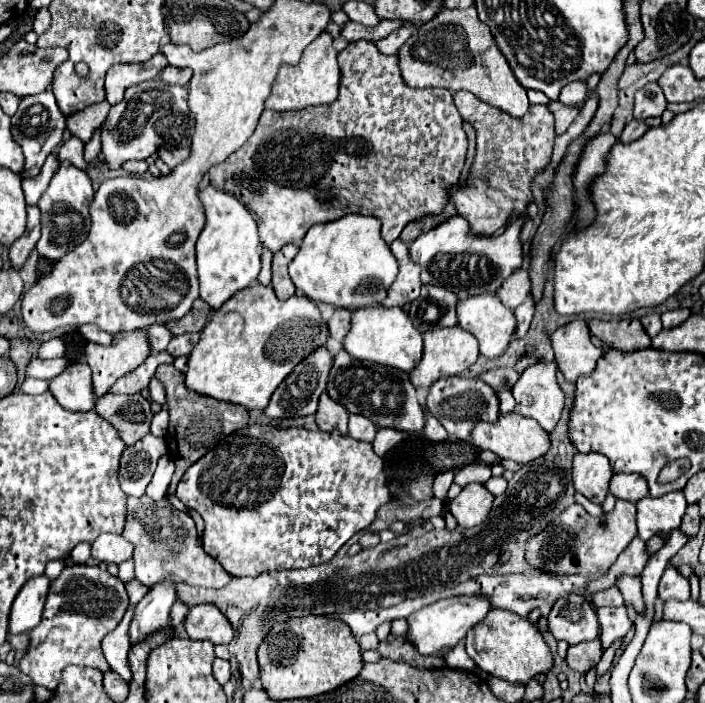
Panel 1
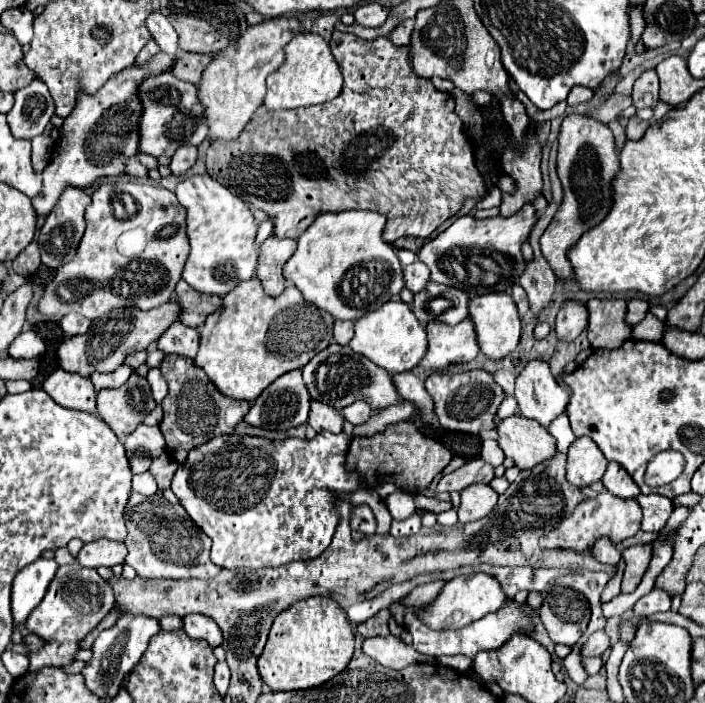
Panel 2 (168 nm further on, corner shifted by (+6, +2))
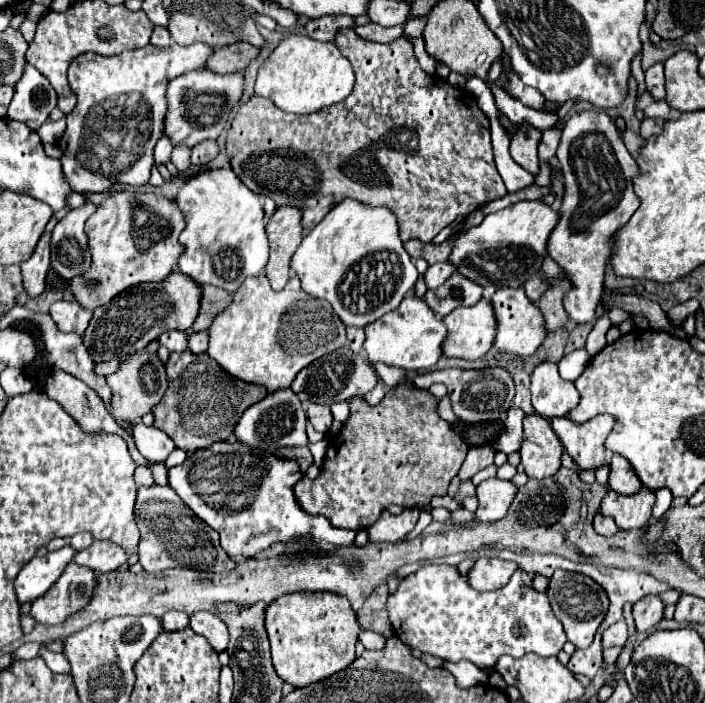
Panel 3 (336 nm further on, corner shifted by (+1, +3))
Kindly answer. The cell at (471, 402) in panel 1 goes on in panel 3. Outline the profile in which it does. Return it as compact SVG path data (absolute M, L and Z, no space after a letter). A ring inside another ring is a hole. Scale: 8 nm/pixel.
M488 367L488 369L442 369L430 371L424 375L414 377L416 389L428 389L432 383L444 383L448 387L448 397L454 409L456 419L466 423L484 423L484 421L498 421L506 415L512 399L514 399L514 383L506 369L502 367Z

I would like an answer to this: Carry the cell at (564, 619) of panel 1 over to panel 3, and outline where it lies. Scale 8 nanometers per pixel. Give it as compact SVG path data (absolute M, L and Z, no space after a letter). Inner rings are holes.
M558 569L552 575L552 579L550 579L550 585L548 585L546 595L550 599L550 605L552 605L554 615L558 617L558 621L564 627L564 633L566 633L568 641L574 643L578 649L586 649L592 643L594 633L596 633L598 625L602 623L602 619L606 615L606 609L608 609L608 597L604 593L604 589L600 585L596 585L586 575L568 573L568 571Z

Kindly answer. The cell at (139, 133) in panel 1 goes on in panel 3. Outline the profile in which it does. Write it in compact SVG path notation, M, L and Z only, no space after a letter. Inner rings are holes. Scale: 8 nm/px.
M196 69L170 81L166 91L168 113L166 113L164 135L172 141L172 147L178 147L178 145L194 147L200 141L218 139L242 91L244 91L244 77L240 73L218 75L208 69Z

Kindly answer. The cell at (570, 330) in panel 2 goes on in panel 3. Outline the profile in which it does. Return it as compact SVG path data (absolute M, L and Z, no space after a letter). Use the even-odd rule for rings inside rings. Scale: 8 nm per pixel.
M604 111L572 115L564 123L556 157L564 173L564 197L560 221L548 239L548 255L572 283L564 295L568 317L574 323L588 323L596 319L596 307L604 291L604 269L610 257L612 235L640 205L632 191L632 177L638 173L638 165L624 147L614 121Z

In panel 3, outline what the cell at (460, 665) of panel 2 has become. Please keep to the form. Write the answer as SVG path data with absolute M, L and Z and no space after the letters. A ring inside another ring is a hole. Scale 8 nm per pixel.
M458 661L458 663L444 663L444 667L456 677L458 687L472 687L478 683L488 683L488 673L478 669L470 661Z

